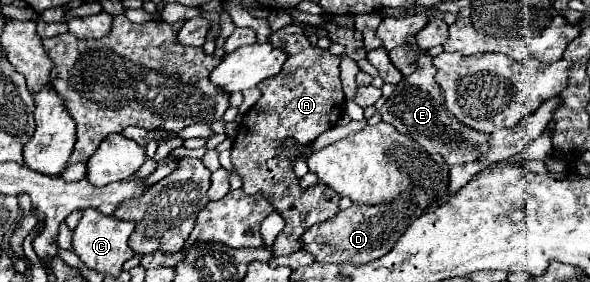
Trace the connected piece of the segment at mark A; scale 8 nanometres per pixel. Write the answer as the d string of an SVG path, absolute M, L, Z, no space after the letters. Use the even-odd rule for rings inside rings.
M288 24L288 26L272 32L270 42L274 46L286 50L288 60L278 76L272 76L272 78L258 84L258 88L262 90L262 98L250 108L250 112L244 114L244 120L238 128L238 136L236 136L234 146L232 146L232 162L236 166L238 176L242 178L242 190L250 196L254 196L254 194L266 196L270 200L270 204L274 206L274 210L286 222L284 230L276 236L274 244L270 246L272 258L274 258L274 256L286 256L290 252L302 249L302 234L308 228L312 228L314 224L330 220L338 212L338 200L340 200L340 196L332 188L326 188L324 184L316 184L316 186L308 188L306 192L302 192L298 186L298 178L294 176L294 168L292 168L294 162L292 160L278 160L276 150L278 150L278 146L282 146L282 140L286 140L286 138L294 138L294 140L298 140L298 144L310 144L322 132L336 126L336 120L344 114L344 100L346 98L344 98L342 84L340 84L340 68L338 68L340 56L332 56L328 50L312 46L308 42L308 36L304 34L304 28L300 28L296 24Z

